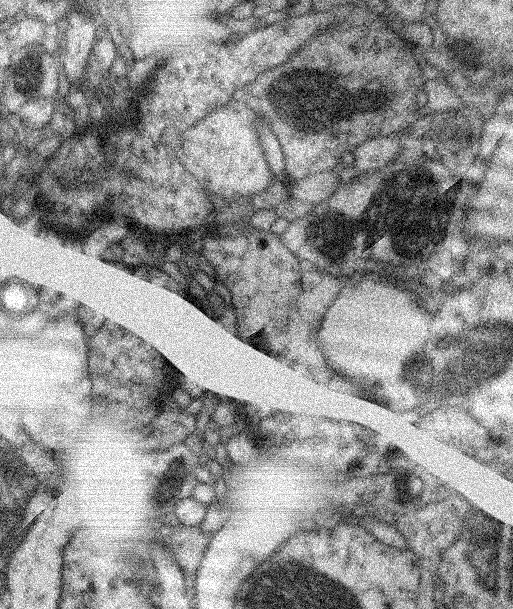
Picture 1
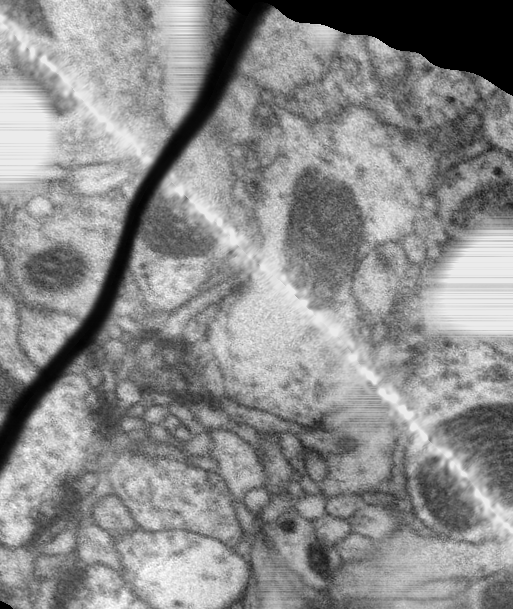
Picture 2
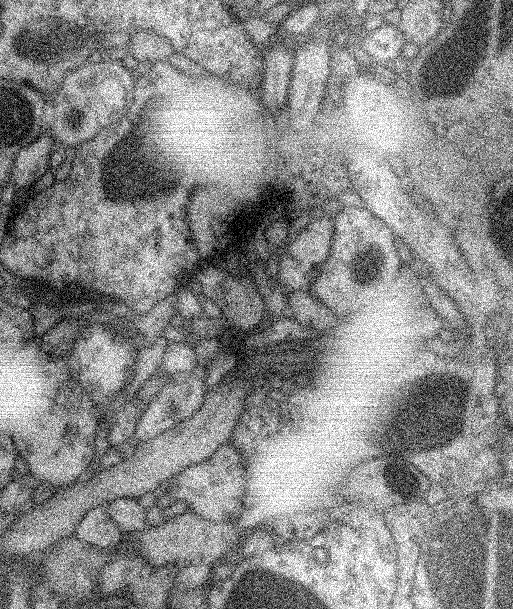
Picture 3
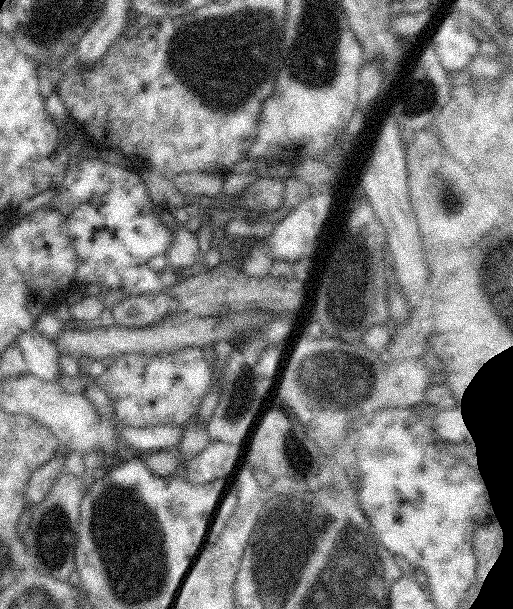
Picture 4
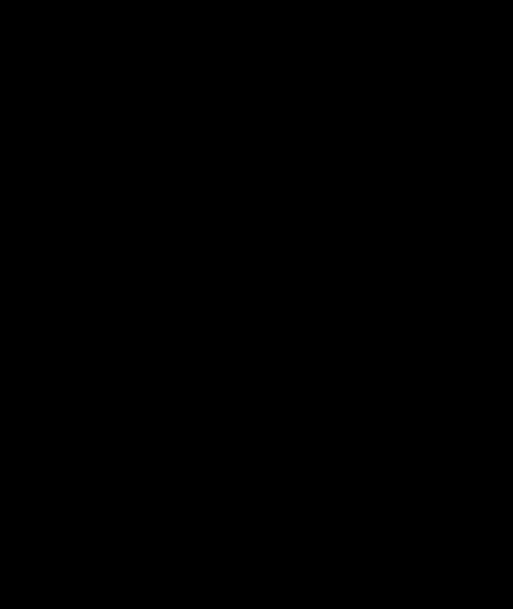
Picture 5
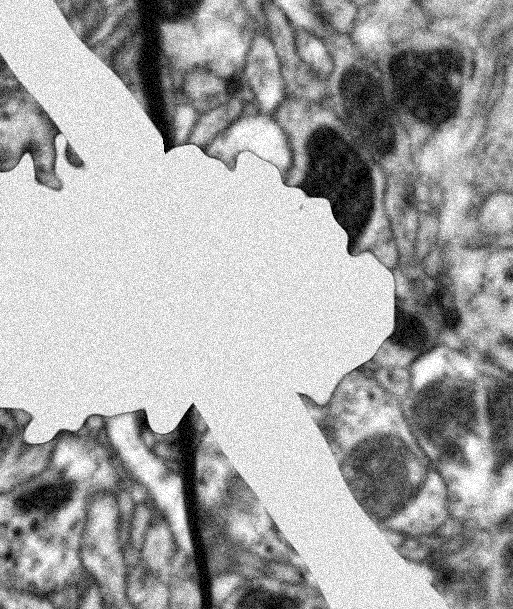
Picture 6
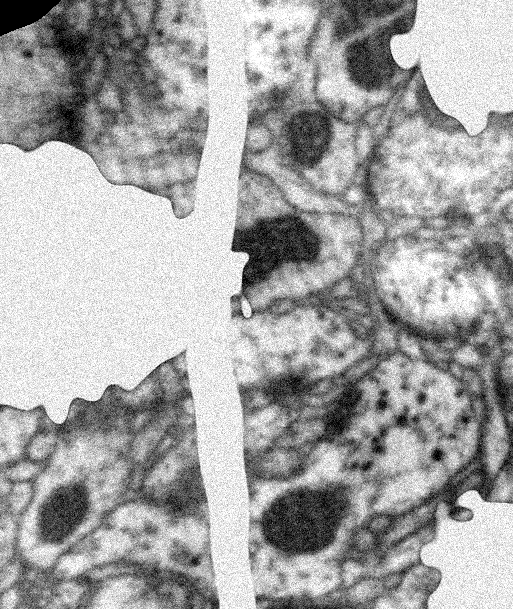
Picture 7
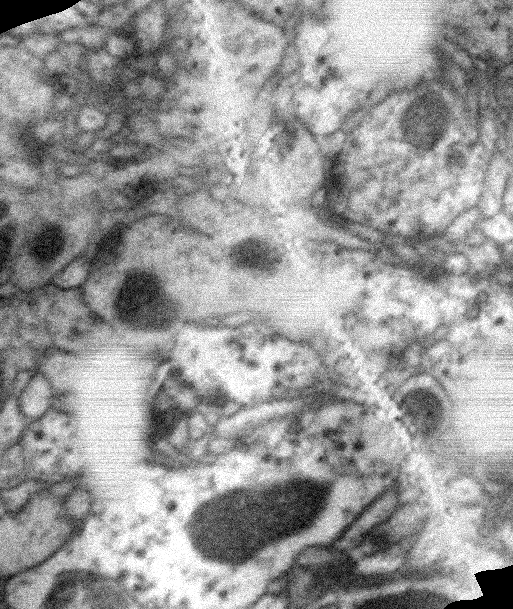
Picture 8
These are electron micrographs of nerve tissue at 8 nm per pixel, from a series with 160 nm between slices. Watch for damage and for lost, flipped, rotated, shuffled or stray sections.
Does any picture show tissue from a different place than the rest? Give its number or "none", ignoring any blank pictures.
none

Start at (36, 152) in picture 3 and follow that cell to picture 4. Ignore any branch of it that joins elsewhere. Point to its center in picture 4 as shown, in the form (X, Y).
(93, 45)

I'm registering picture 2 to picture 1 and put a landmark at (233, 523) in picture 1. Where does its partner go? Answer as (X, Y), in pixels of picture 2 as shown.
(366, 490)

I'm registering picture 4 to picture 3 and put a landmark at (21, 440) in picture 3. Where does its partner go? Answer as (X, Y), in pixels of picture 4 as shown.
(3, 262)

